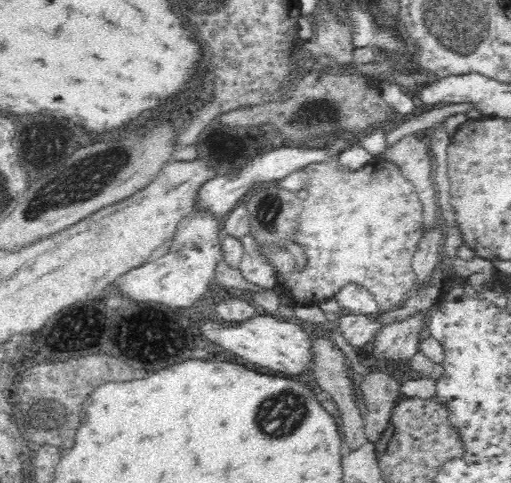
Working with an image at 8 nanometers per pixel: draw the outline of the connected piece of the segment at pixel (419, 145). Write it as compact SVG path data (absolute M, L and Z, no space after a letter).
M409 134L384 151L384 159L390 160L406 180L413 183L419 193L424 206L423 227L430 229L436 225L435 205L433 196L435 191L432 184L433 162L432 150L428 147L428 139Z

